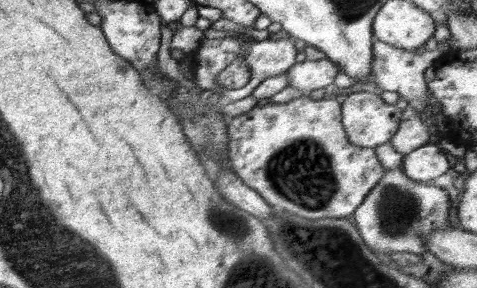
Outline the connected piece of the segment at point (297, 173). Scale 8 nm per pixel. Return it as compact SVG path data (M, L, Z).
M302 96L287 103L273 105L269 102L267 105L263 105L263 107L255 106L251 111L247 111L247 113L243 113L243 115L230 118L228 136L228 156L230 165L237 176L243 180L243 183L259 192L259 195L271 206L279 206L285 209L285 211L289 211L303 219L351 218L357 206L363 203L365 196L377 185L377 182L379 182L385 172L373 147L357 147L349 142L347 132L345 132L345 128L342 124L342 105L337 102L333 96L330 99L324 98L320 101L314 101L308 96Z

